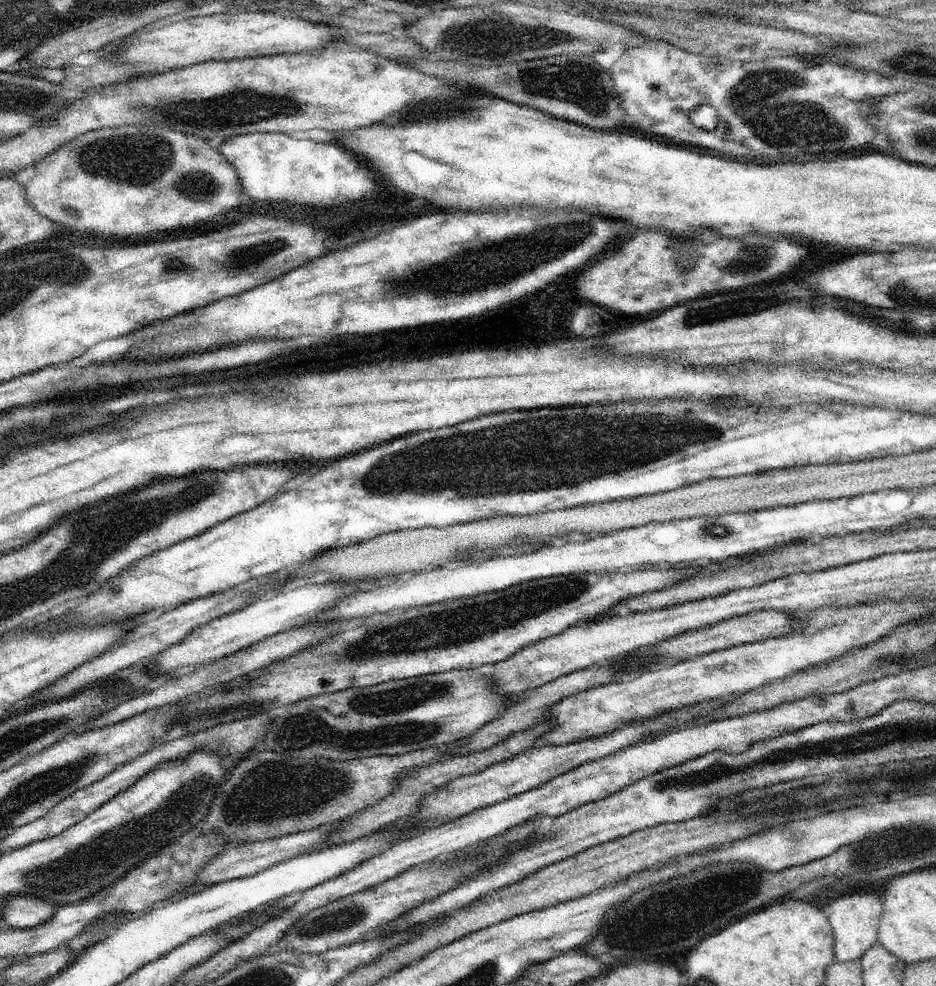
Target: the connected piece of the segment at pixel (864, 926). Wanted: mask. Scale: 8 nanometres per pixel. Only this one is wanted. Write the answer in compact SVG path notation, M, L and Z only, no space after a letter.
M854 892L834 898L834 902L827 907L828 920L834 932L834 960L835 962L849 962L861 959L870 947L877 943L880 918L883 911L883 899L874 892Z

